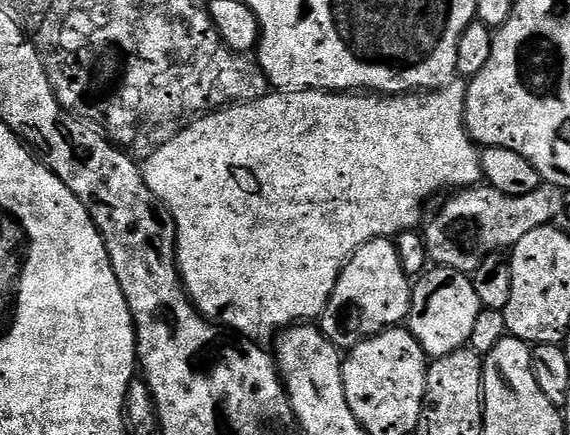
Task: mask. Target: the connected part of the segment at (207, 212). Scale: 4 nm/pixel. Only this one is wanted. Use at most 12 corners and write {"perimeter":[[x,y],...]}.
{"perimeter":[[465,81],[271,92],[145,159],[198,311],[321,319],[483,181]]}

